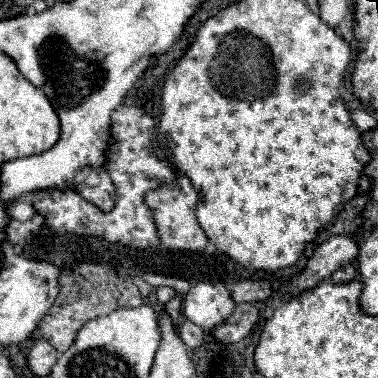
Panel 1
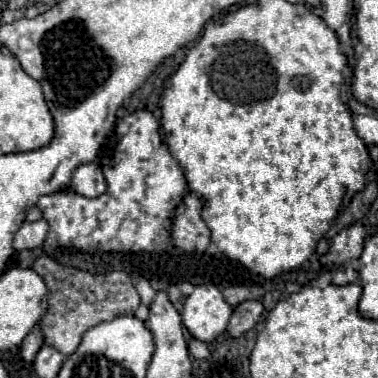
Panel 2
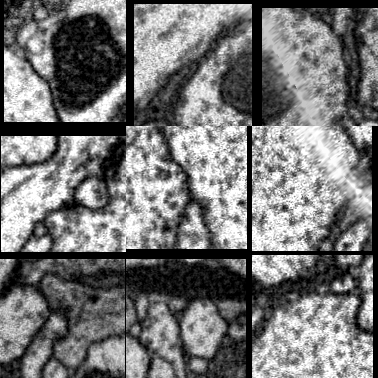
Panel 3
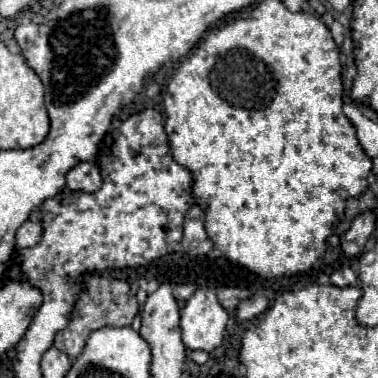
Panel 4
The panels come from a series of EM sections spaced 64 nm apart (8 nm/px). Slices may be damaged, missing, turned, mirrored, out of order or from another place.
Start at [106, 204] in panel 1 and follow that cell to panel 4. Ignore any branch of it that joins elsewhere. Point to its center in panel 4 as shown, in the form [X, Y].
[86, 177]

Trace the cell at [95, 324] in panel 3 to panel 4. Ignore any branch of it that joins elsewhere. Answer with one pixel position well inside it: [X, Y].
[107, 303]

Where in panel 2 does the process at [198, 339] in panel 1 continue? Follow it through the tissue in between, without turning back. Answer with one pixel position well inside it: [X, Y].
[199, 350]

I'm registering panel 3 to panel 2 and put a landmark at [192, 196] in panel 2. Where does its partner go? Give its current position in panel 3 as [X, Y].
[191, 198]

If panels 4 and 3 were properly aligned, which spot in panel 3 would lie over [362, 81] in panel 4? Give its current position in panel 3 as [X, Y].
[367, 83]

